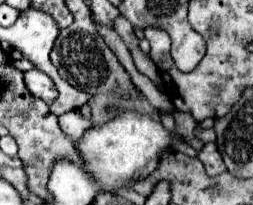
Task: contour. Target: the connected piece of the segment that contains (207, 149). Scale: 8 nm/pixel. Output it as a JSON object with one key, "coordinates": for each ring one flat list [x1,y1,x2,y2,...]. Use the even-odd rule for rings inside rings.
{"coordinates":[[214,142,204,144,204,148,198,152,198,158,202,160,202,164,204,164,204,168,206,168,206,172,210,176,218,176,218,174,226,172,226,166,224,166,222,156,220,156,220,152,218,152]]}

